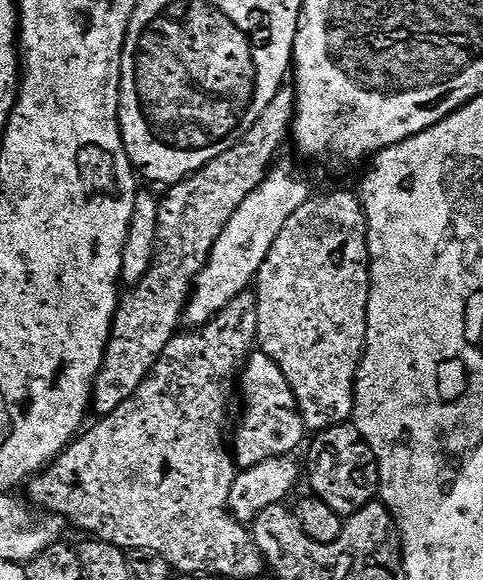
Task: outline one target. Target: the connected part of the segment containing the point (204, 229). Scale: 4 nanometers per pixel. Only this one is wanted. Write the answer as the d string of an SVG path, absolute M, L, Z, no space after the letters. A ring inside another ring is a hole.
M283 85L281 90L272 96L272 104L260 112L260 120L252 124L252 128L237 142L228 152L216 156L202 170L181 178L179 182L173 183L166 195L161 195L158 204L158 245L154 252L154 258L146 267L142 278L130 291L121 295L118 303L118 311L114 313L114 327L110 329L110 342L106 346L106 359L102 362L102 370L94 380L94 397L92 399L92 410L95 415L105 416L116 412L136 388L150 374L150 370L156 364L160 352L173 340L175 334L179 333L180 323L184 318L186 301L190 299L190 291L194 289L196 276L206 266L210 253L216 240L220 240L220 234L224 228L228 228L228 222L244 204L244 200L256 189L275 165L274 157L292 134L294 124L294 111L296 109L296 90L293 85Z

